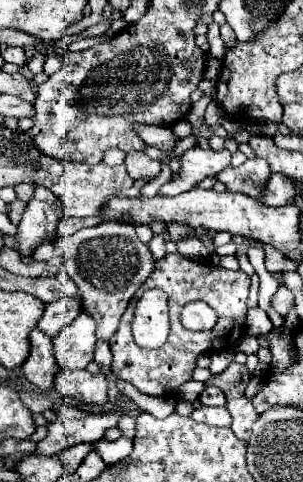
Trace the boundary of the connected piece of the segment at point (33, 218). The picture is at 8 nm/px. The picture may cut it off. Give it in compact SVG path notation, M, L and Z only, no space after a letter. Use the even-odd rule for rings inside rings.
M30 200L16 232L20 256L32 256L42 242L58 240L58 222L60 216L54 206L48 206L42 200Z

